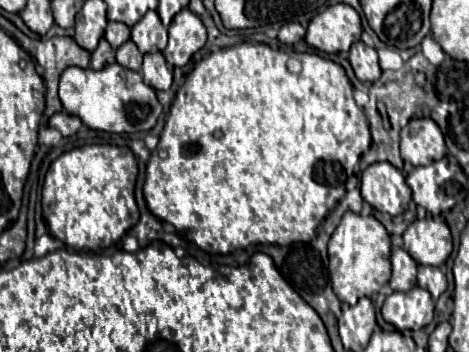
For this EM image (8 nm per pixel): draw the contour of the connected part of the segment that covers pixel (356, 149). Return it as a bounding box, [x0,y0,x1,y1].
[143,42,371,254]

